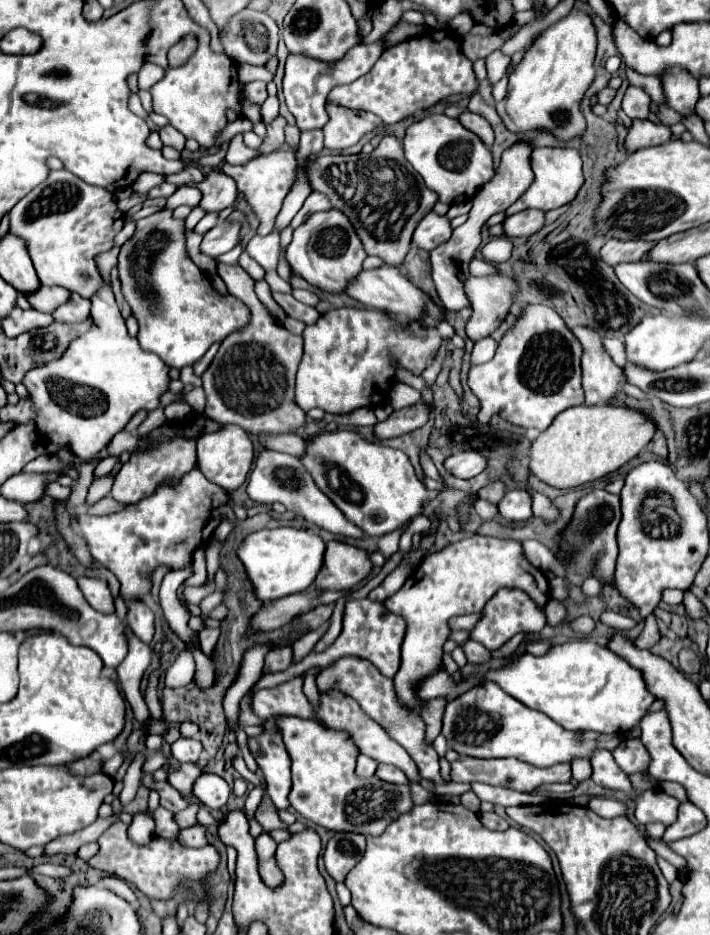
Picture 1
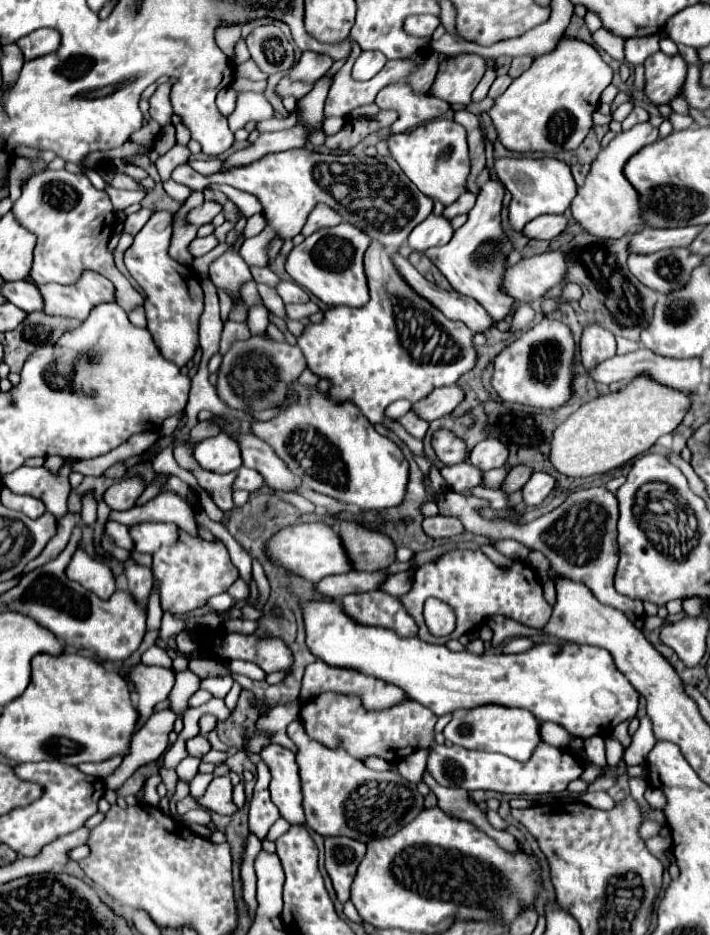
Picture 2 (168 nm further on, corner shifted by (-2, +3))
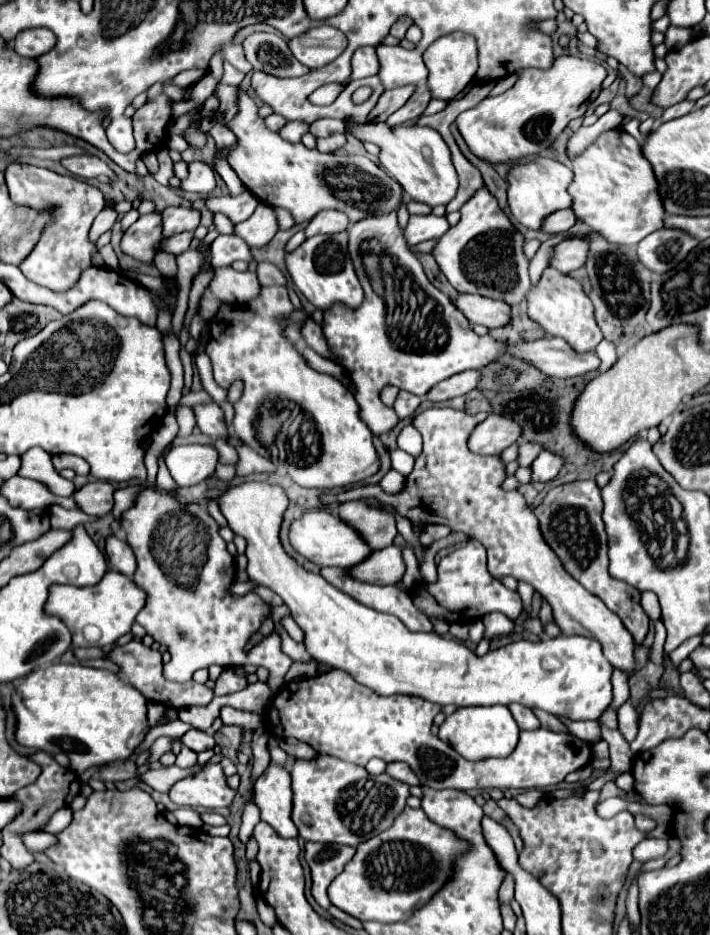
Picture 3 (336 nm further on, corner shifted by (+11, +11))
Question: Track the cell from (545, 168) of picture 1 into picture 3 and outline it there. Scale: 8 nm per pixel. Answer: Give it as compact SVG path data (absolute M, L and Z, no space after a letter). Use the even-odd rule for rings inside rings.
M536 157L530 163L514 165L508 175L508 203L512 209L512 215L526 225L528 229L540 229L544 223L544 217L548 217L554 211L572 207L572 197L568 193L568 185L572 183L572 169L564 163L558 163L554 159Z

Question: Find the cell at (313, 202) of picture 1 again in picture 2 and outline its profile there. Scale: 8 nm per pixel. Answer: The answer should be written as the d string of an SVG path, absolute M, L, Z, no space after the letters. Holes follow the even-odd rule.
M315 205L313 213L309 213L305 229L301 229L301 235L309 237L311 233L315 233L321 227L333 227L339 225L343 221L343 217L339 213L335 213L333 209L329 209L327 205Z

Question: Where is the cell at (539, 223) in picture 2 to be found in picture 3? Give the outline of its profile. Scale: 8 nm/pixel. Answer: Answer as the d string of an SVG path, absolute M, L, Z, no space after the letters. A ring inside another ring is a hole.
M562 209L562 211L556 211L556 213L552 213L552 215L548 215L546 219L544 219L544 227L542 227L542 231L544 233L566 233L566 231L570 231L574 225L576 225L576 215L572 213L572 209Z

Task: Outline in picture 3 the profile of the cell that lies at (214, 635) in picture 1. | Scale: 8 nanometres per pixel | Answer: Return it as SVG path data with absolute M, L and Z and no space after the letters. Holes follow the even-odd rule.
M163 451L158 456L159 470L156 477L156 484L158 487L160 487L160 489L170 493L171 495L175 495L177 489L176 487L178 486L176 485L175 481L172 480L162 455L164 455Z

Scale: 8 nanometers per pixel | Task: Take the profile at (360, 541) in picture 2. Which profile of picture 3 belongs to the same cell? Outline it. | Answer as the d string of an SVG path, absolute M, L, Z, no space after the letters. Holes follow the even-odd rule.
M346 501L338 507L338 517L360 529L360 535L372 545L372 549L384 549L392 545L396 537L396 519L386 509L376 509L364 501Z

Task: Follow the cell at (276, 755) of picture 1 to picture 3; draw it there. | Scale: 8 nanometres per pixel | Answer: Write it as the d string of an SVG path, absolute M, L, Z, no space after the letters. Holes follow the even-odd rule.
M276 737L268 741L270 767L258 777L254 787L254 803L260 811L262 821L266 821L280 837L296 839L298 829L292 823L292 783L290 771L286 769L288 755L278 747Z

